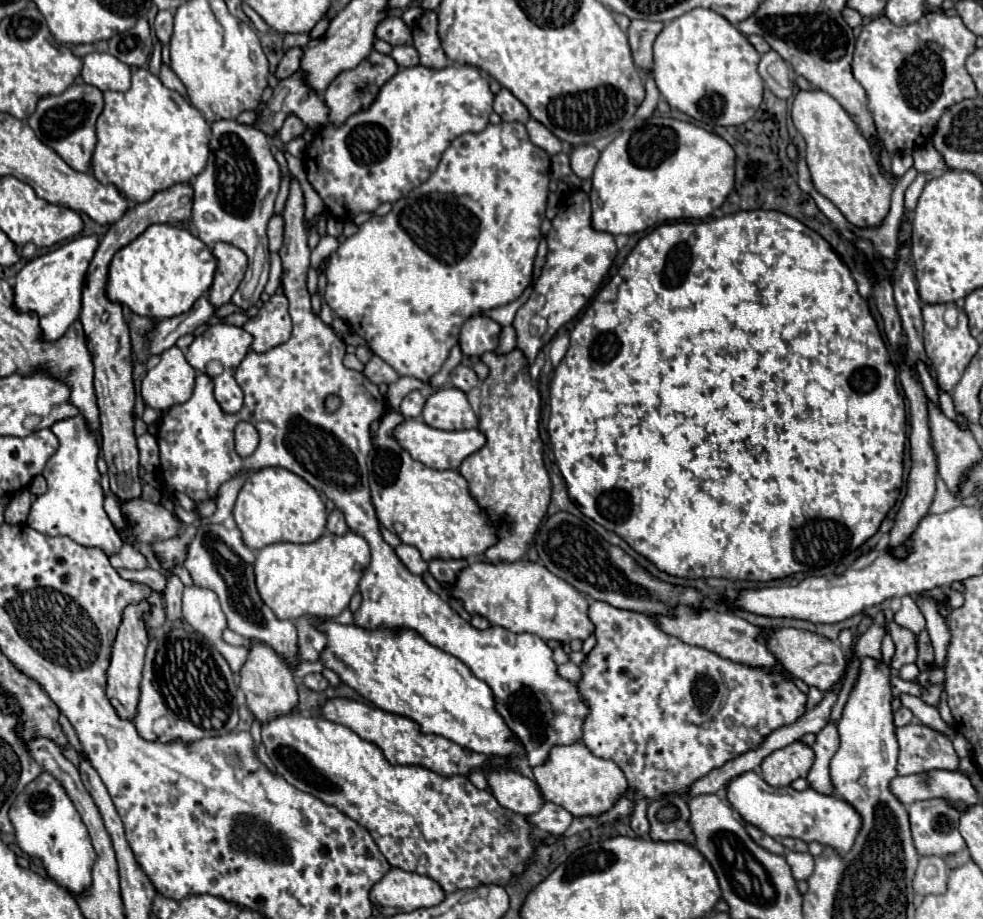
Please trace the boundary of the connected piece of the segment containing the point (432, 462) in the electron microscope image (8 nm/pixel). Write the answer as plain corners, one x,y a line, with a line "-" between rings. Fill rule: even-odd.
405,417
403,423
399,423
393,429
393,437
397,443
417,461
431,469
459,469
461,461
469,457
471,453
479,451
485,445
485,435
479,429
463,429
463,431
441,431
435,427
429,427
425,421
409,419

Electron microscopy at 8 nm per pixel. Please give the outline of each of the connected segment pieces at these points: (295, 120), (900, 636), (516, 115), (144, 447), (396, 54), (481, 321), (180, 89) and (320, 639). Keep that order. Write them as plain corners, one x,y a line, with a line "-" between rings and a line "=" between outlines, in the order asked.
287,115
285,123
283,123
283,127
281,127
281,141
283,141
283,143
289,143
291,139
303,135
303,131
305,131
303,121
301,121
297,115
=
887,609
885,617
889,621
889,633
895,643
895,655
891,659
893,669
901,669
905,663
915,663
917,659
917,637
911,629
905,629
893,621
893,613
=
501,89
495,95
495,105
493,105
495,113
501,115
503,121
519,121
519,123
527,123
531,119
527,107
525,107
525,115
523,115
523,103
509,91
509,89
=
149,433
137,437
137,449
139,449
139,459
141,459
141,467
145,471
155,471
157,463
159,463
159,447
157,447
157,439
=
397,45
391,51
391,57
397,61
399,67
413,67
419,63
419,53
413,45
=
477,315
477,317
467,319
467,323
461,329
461,339
459,339
463,355
481,357
487,351
495,351
499,333
501,333
501,325
489,317
=
161,63
161,69
159,69
159,79
161,79
161,83
165,85
165,87
169,87
169,89
173,89
173,91
177,91
177,93
181,93
181,95
185,95
185,87
183,87
183,83
179,81
179,77
165,65
165,63
=
301,617
297,619
297,631
299,631
299,657
303,661
317,661
319,653
327,645
327,637
315,627
319,621
313,617

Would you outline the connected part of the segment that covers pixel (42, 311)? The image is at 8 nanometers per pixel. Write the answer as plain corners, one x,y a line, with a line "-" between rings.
81,235
71,239
59,249
53,249
41,257
31,259
19,273
15,281
15,305
19,311
35,311
41,321
41,331
45,341
59,339
69,325
81,313
81,291
87,267
97,251
97,235

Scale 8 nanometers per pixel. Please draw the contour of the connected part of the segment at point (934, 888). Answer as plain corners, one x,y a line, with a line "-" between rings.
921,857
913,879
913,889
919,895
939,895
947,889
949,865
941,857

